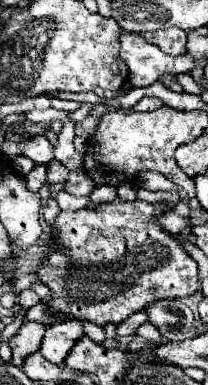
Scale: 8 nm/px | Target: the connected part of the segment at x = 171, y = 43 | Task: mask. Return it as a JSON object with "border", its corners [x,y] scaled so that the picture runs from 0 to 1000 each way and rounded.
{"border":[[[760,75],[760,81],[683,86],[683,91],[702,106],[721,106],[731,117],[760,117],[817,148],[856,148],[894,138],[904,86],[875,75]]]}

